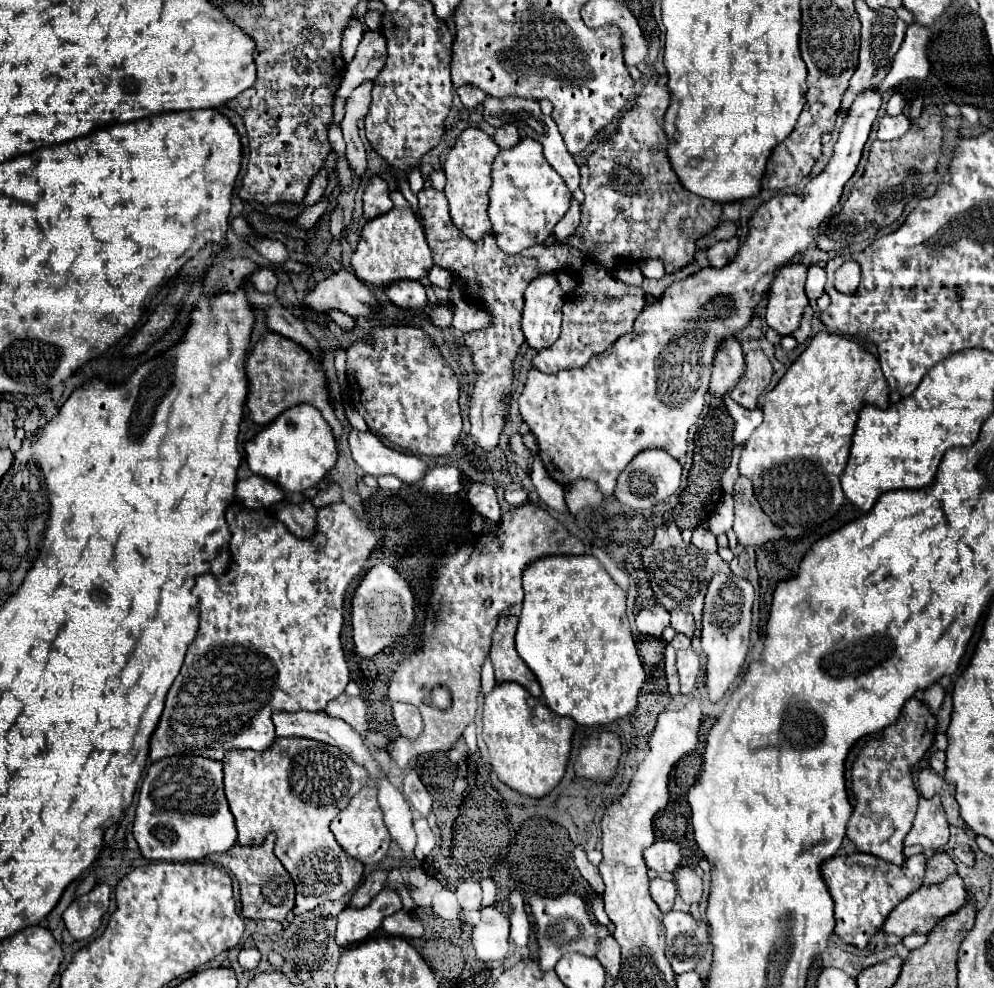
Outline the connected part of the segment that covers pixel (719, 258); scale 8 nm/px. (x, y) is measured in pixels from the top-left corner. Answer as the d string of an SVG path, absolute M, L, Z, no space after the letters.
M732 237L728 241L718 241L714 247L710 247L708 249L708 259L710 259L712 267L720 269L720 267L728 265L736 257L738 247L740 247L740 243L738 243L736 237Z

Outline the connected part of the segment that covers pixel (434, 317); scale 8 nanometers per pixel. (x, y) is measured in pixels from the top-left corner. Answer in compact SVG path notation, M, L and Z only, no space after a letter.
M438 305L428 317L432 324L440 327L440 329L450 327L450 323L452 323L452 311L450 311L450 307L447 305Z

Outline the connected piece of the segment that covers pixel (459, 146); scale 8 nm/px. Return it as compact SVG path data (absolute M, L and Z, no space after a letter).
M468 127L458 135L454 147L446 155L444 171L448 181L444 187L444 195L448 197L450 217L454 225L472 241L480 241L484 233L492 233L492 223L488 219L486 209L488 209L488 189L492 185L492 177L490 177L492 161L498 155L498 151L500 147L492 141L492 137L488 137L480 129Z

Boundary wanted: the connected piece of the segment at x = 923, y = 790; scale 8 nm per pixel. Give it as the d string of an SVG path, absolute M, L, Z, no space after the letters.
M922 769L918 775L918 787L920 787L920 795L928 797L928 799L938 793L942 797L942 805L946 809L948 823L956 825L956 827L964 827L964 821L958 813L958 803L954 799L954 789L950 785L946 785L946 781L940 775L936 775L930 769Z

